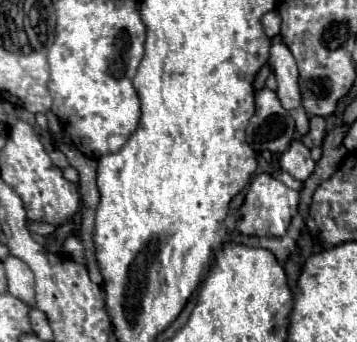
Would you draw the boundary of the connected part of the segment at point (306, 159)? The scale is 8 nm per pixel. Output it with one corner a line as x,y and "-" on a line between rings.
301,140
291,142
289,150
281,154
279,164
285,172
289,172
293,178
303,180
303,182
313,174
313,168
315,168
315,162
311,160
309,148

